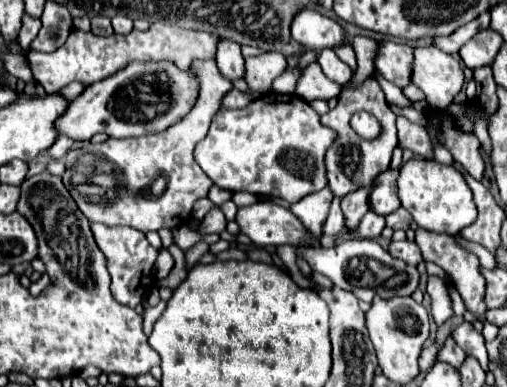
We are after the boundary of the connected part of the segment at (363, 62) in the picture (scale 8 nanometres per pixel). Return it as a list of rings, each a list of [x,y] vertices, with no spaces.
[[[355,36],[353,40],[353,48],[357,58],[357,72],[351,78],[351,84],[357,86],[359,82],[363,82],[363,78],[371,76],[373,68],[373,58],[375,58],[375,50],[377,50],[377,42],[367,38],[367,36]]]

